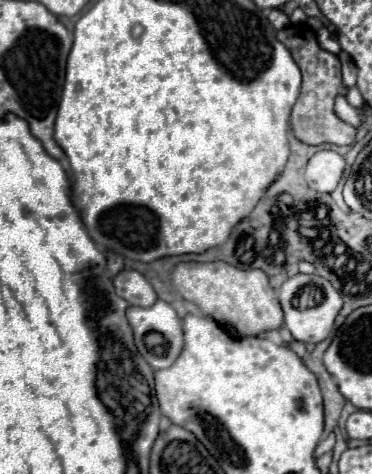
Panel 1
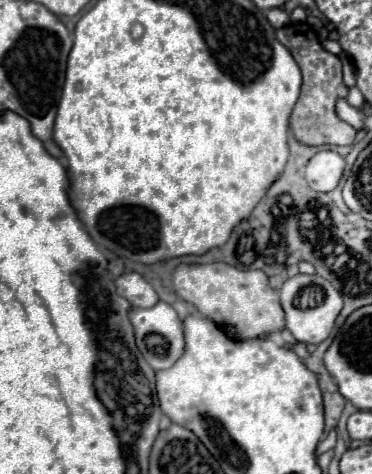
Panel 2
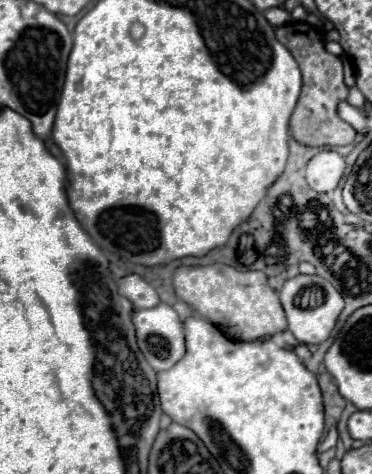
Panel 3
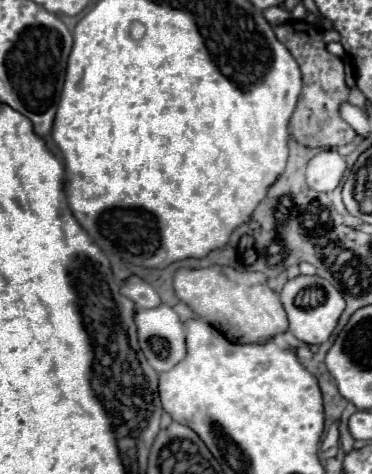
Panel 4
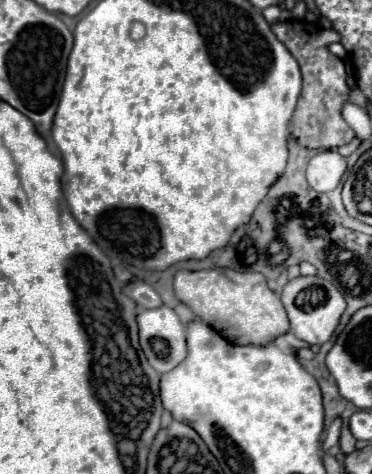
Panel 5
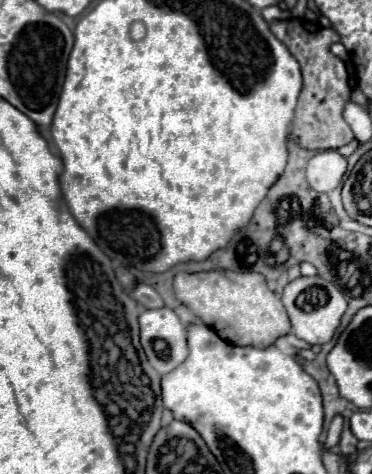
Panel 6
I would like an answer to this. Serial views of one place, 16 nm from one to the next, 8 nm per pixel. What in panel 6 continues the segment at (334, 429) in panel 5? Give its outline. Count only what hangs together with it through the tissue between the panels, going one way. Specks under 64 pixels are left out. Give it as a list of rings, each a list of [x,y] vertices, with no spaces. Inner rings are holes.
[[[336,414],[336,416],[334,416],[334,420],[332,420],[332,424],[330,424],[330,428],[328,428],[326,448],[332,448],[332,446],[336,446],[336,444],[338,444],[338,440],[340,440],[340,432],[342,432],[342,422],[344,422],[342,414]]]

